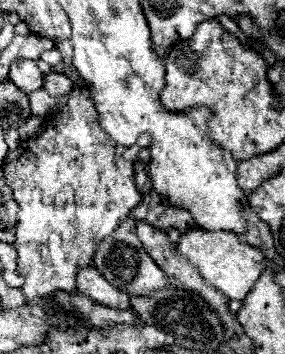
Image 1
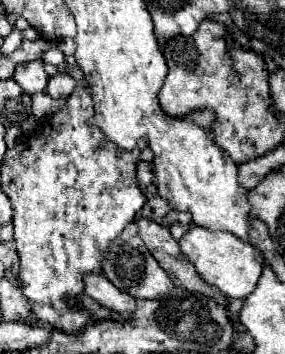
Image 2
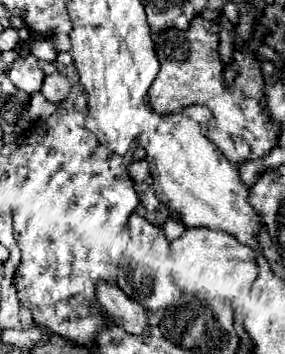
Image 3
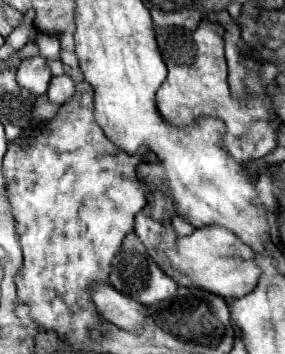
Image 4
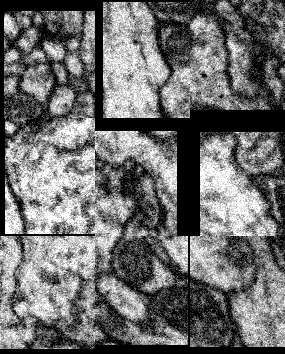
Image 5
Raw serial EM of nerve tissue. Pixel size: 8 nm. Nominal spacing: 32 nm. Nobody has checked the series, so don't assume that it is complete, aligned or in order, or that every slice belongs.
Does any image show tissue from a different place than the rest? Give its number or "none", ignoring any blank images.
none

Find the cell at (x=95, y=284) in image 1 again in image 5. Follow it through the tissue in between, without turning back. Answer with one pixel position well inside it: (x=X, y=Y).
(x=128, y=303)

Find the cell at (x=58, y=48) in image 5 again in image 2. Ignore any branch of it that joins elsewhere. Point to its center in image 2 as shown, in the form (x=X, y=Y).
(x=55, y=56)

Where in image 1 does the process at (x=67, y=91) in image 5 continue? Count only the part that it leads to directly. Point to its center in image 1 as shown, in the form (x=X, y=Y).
(x=56, y=84)

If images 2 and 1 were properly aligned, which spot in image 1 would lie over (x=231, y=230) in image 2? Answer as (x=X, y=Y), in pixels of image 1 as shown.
(x=232, y=230)

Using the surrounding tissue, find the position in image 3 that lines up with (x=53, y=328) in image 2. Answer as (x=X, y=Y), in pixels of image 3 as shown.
(x=57, y=333)

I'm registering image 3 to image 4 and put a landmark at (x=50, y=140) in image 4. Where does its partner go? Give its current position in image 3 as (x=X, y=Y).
(x=45, y=139)

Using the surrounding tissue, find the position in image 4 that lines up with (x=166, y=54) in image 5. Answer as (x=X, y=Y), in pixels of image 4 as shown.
(x=162, y=55)

